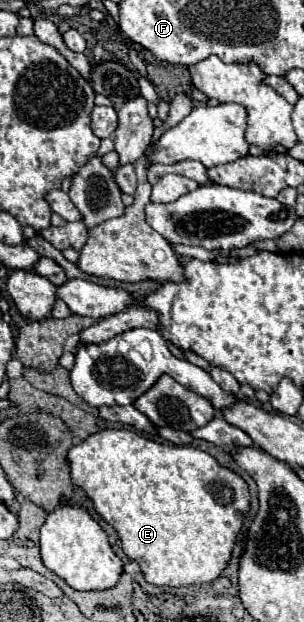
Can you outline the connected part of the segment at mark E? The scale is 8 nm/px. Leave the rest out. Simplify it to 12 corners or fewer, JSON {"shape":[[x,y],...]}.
{"shape":[[101,430],[71,482],[149,584],[213,582],[245,480],[191,446]]}

